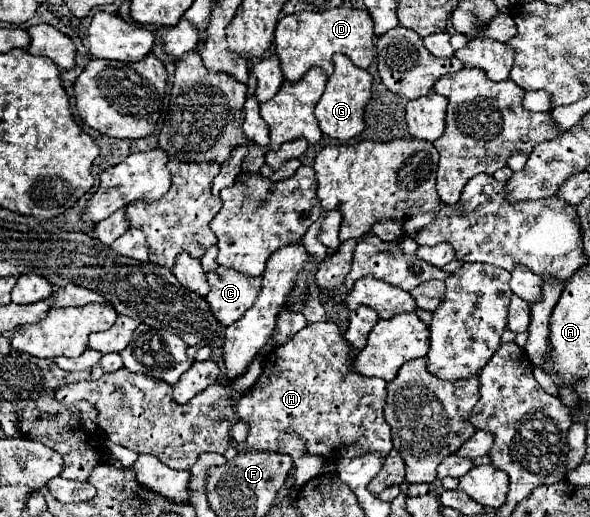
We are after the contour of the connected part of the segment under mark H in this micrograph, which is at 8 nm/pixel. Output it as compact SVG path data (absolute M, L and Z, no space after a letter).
M330 321L310 323L308 327L298 331L298 335L294 335L288 343L268 353L260 379L236 403L238 419L248 425L246 449L278 451L282 435L296 433L300 441L304 441L308 453L320 455L328 463L336 463L340 459L354 459L364 453L378 453L380 457L386 457L392 449L390 425L384 419L388 383L380 377L356 375L356 371L350 369L350 363L350 345L342 337L338 325Z

